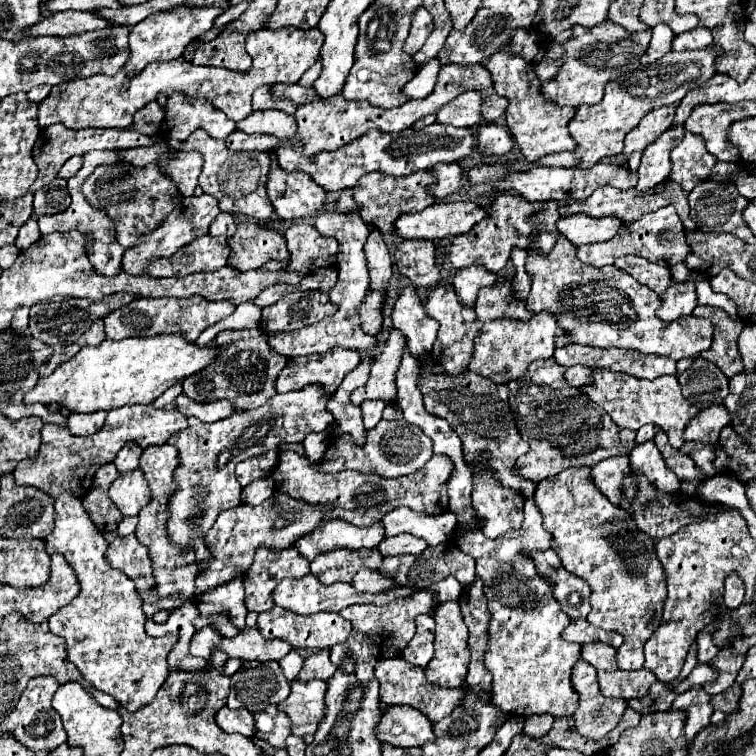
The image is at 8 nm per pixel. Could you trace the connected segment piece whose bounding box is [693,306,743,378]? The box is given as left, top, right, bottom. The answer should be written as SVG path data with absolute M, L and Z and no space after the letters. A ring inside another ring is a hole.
M699 306L695 316L703 316L715 324L715 340L711 350L701 354L705 360L713 362L727 378L743 372L743 362L737 350L737 336L743 330L743 322L735 322L725 310L713 306Z

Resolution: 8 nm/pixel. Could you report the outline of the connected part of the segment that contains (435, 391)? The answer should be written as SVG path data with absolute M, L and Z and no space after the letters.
M423 368L423 372L419 374L419 390L423 392L427 412L437 418L445 418L451 424L453 432L461 438L467 464L477 464L481 454L487 452L489 458L485 462L485 468L493 472L493 478L499 480L503 486L509 486L517 492L523 492L523 496L533 498L535 486L529 480L519 480L519 476L513 474L515 460L521 454L529 452L529 444L521 438L515 426L507 402L505 384L495 384L471 370L465 370L463 378L453 378L449 374L431 374L429 368Z

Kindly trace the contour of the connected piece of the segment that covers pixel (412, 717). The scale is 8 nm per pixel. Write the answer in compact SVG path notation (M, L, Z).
M389 706L375 728L375 736L379 742L397 748L423 746L425 742L435 740L433 724L411 706Z

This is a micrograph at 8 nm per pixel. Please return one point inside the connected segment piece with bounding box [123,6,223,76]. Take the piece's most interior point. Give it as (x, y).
(162, 37)

